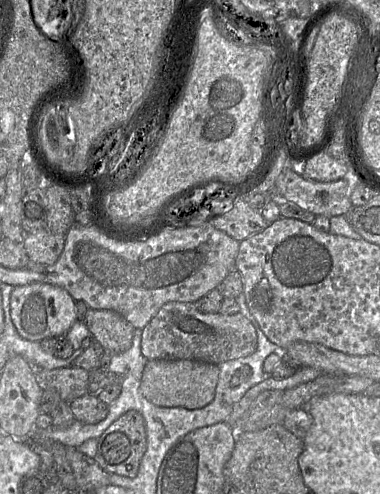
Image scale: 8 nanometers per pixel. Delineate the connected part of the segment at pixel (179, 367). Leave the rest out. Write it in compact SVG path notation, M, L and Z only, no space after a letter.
M148 360L143 370L140 392L159 407L200 409L214 400L218 379L219 367L216 364L195 360Z

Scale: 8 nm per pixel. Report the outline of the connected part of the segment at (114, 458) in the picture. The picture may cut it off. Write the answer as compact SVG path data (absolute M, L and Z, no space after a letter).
M129 410L98 438L94 459L108 473L134 478L146 448L144 418L140 412Z

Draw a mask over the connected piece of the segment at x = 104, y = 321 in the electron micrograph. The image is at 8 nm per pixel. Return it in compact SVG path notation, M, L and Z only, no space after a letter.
M88 308L84 322L106 352L119 354L131 347L135 328L119 313L108 309Z

